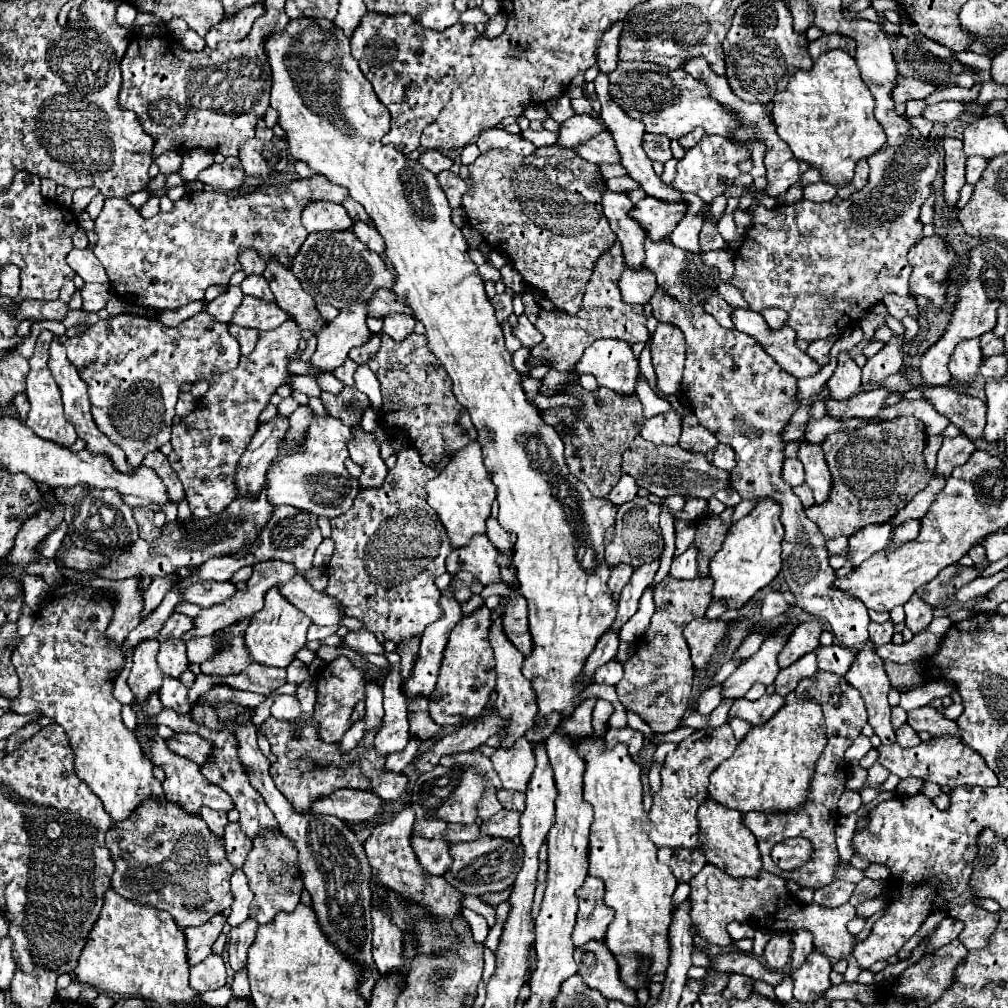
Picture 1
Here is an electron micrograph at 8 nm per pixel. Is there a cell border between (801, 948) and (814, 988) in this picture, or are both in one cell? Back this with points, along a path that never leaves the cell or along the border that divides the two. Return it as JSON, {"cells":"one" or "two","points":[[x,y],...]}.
{"cells":"two","points":[[790,974],[793,974],[801,965],[804,965],[805,961],[807,960],[807,957],[810,956],[810,954],[814,950]]}

